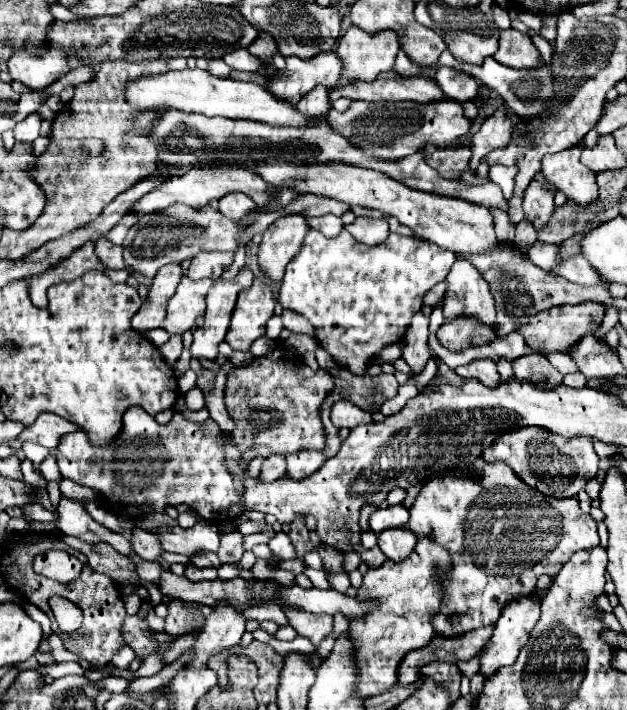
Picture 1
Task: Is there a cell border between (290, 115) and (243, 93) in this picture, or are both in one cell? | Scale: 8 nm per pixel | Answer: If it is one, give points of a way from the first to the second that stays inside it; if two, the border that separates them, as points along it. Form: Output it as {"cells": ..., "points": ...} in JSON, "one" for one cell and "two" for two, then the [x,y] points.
{"cells":"one","points":[[266,104]]}

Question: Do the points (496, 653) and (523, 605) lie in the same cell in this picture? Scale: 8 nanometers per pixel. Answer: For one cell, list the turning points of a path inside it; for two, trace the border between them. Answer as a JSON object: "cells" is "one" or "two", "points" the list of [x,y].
{"cells":"one","points":[[512,625]]}

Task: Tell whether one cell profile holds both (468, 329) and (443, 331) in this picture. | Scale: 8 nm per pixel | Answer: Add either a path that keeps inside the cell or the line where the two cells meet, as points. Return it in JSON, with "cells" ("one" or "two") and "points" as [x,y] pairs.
{"cells":"one","points":[[455,338]]}

